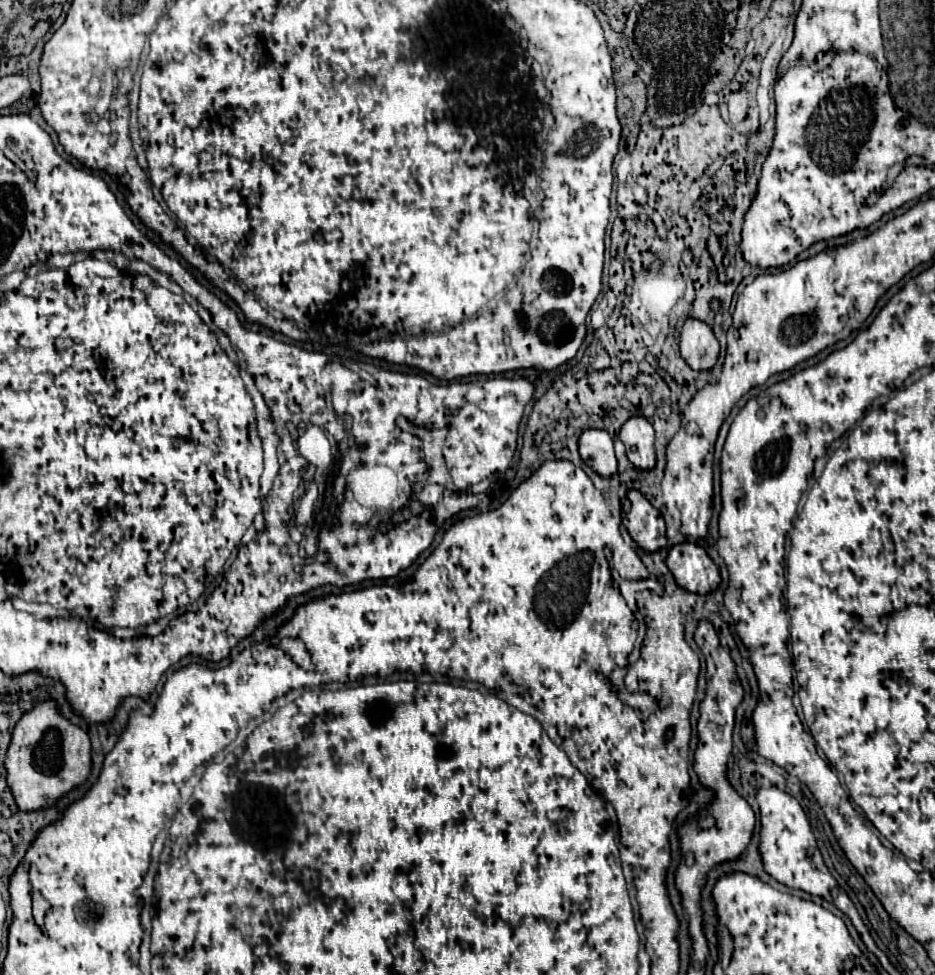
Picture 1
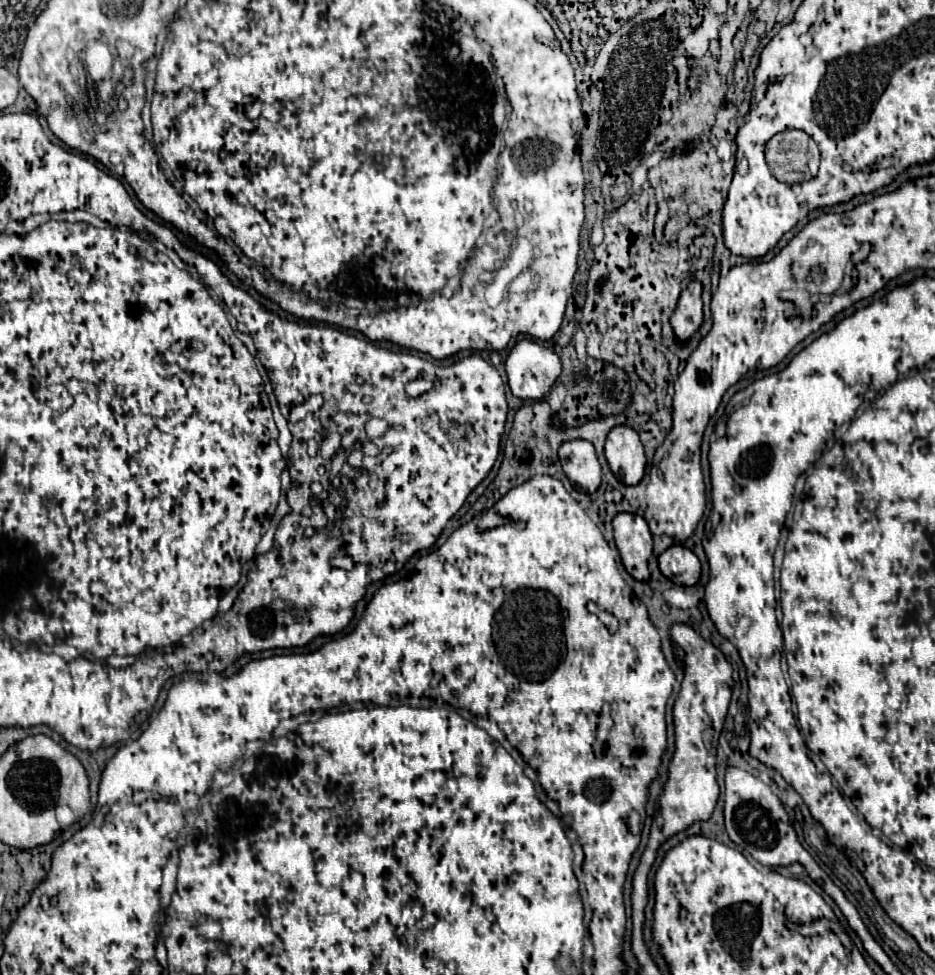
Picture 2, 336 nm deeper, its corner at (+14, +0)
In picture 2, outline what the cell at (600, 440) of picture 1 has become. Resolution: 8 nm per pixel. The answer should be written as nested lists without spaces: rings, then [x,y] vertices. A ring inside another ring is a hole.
[[[576,439],[560,445],[558,449],[562,469],[572,485],[586,493],[594,493],[600,487],[602,469],[592,443]]]

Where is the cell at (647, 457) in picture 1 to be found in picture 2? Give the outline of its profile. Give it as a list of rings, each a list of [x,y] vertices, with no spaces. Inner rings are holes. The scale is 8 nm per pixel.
[[[614,427],[608,433],[606,459],[614,477],[624,485],[638,485],[644,477],[644,447],[638,433],[630,427]]]

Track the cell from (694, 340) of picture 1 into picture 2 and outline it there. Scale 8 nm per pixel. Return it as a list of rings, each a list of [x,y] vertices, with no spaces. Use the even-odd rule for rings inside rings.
[[[692,279],[688,283],[688,287],[680,293],[680,299],[678,299],[678,305],[672,313],[672,327],[674,327],[674,333],[680,341],[686,341],[690,339],[698,327],[702,325],[702,283],[698,279]]]

